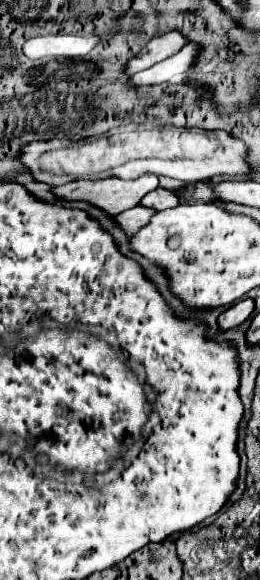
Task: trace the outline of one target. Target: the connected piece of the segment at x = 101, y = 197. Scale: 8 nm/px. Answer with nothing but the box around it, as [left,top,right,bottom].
[52,173,158,215]

